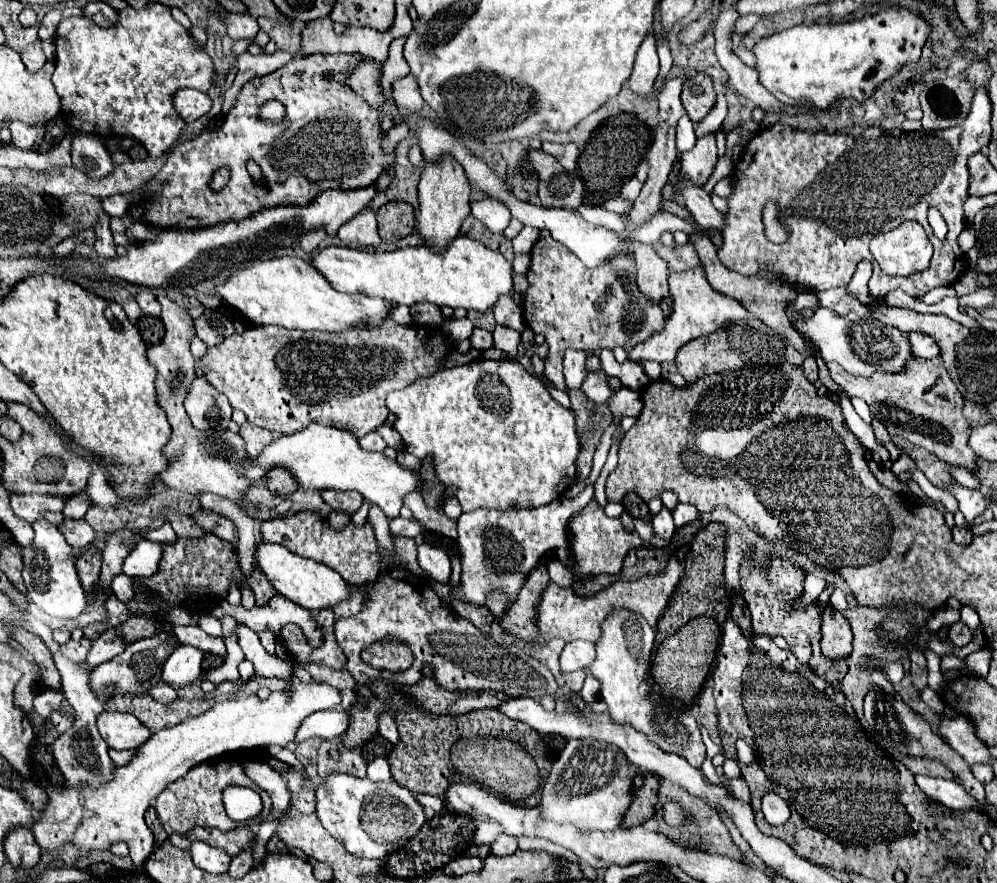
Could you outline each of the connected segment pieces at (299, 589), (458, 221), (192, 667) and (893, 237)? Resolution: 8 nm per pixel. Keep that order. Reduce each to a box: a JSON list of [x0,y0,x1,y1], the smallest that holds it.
[[256,544,352,612],[414,156,470,252],[162,646,204,688],[870,220,932,276]]

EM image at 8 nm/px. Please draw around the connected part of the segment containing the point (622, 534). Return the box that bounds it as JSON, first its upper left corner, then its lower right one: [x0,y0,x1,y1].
[568,500,642,580]

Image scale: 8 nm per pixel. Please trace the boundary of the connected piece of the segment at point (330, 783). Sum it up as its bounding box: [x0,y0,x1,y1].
[316,774,426,858]

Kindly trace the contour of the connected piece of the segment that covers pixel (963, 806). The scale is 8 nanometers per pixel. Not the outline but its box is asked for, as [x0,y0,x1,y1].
[916,776,980,810]

